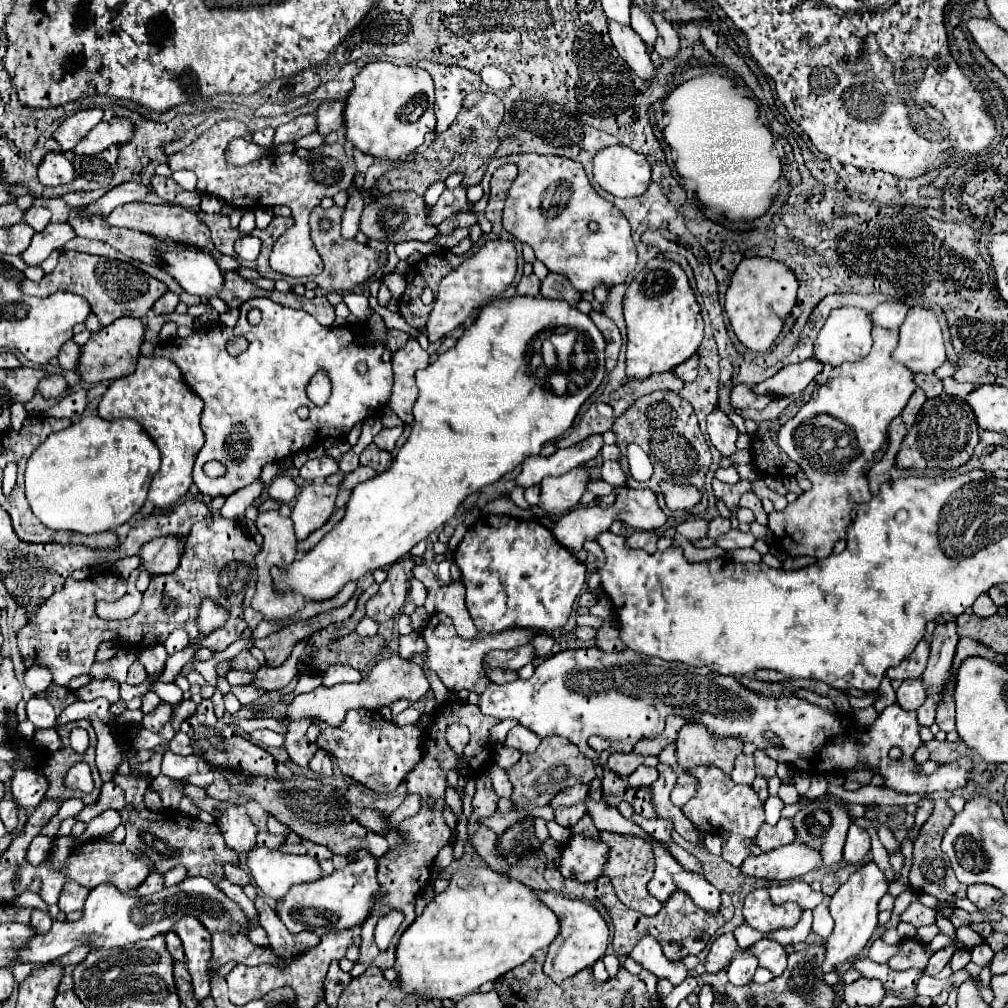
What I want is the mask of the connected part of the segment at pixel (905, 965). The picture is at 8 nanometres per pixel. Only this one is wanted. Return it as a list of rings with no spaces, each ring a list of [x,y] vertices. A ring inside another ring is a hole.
[[[904,939],[902,941],[902,951],[898,955],[894,955],[888,965],[892,969],[924,969],[926,963],[930,959],[930,951],[924,943],[916,941],[916,939]]]

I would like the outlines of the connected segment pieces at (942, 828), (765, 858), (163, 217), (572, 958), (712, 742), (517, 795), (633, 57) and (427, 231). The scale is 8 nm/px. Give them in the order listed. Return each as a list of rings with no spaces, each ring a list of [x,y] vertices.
[[[936,799],[934,813],[924,823],[924,827],[920,829],[920,837],[914,843],[914,859],[912,859],[912,869],[910,869],[910,875],[908,875],[908,883],[914,891],[918,891],[918,893],[930,891],[930,895],[934,895],[934,897],[938,897],[940,901],[946,901],[946,903],[956,903],[958,899],[966,897],[966,885],[956,879],[956,875],[952,873],[952,867],[948,865],[948,859],[944,857],[944,853],[940,849],[940,841],[942,841],[948,825],[952,823],[954,815],[956,813],[946,805],[944,799]]]
[[[790,843],[768,853],[760,853],[756,857],[750,855],[740,867],[740,871],[746,877],[782,883],[782,881],[792,881],[796,877],[802,877],[821,864],[822,857],[818,855],[818,851],[802,843]]]
[[[128,203],[128,205],[120,205],[116,207],[108,217],[106,221],[114,227],[126,227],[126,229],[134,229],[134,231],[140,231],[140,233],[146,233],[146,235],[152,235],[152,237],[168,237],[170,241],[184,241],[186,245],[192,245],[192,247],[198,247],[198,249],[204,249],[208,253],[214,253],[214,257],[218,259],[218,267],[224,269],[224,271],[234,271],[238,269],[238,261],[234,257],[228,257],[228,255],[222,255],[212,239],[210,239],[210,231],[206,229],[206,225],[196,217],[194,211],[190,209],[184,209],[184,207],[172,207],[172,205],[150,205],[150,203]]]
[[[536,891],[538,899],[550,907],[560,921],[560,933],[556,937],[556,941],[552,941],[552,945],[548,947],[546,953],[546,961],[544,961],[544,973],[560,983],[568,977],[572,977],[574,973],[592,967],[606,951],[608,945],[608,925],[606,921],[600,917],[600,913],[586,901],[580,899],[570,899],[570,897],[562,897],[562,895],[554,895],[554,893],[546,893],[546,891]]]
[[[686,723],[676,739],[676,757],[684,771],[696,765],[714,765],[730,775],[736,757],[742,753],[742,745],[744,743],[736,737],[712,739],[704,725]]]
[[[548,737],[540,743],[540,747],[534,753],[522,755],[516,765],[508,769],[508,777],[514,785],[514,793],[510,797],[514,811],[532,811],[536,807],[548,805],[548,801],[560,793],[566,787],[572,787],[576,783],[588,785],[596,777],[596,767],[592,761],[582,757],[576,745],[572,745],[568,739],[562,737]]]
[[[614,21],[608,23],[608,29],[610,29],[610,37],[612,37],[616,51],[628,63],[628,67],[642,81],[646,81],[646,83],[656,81],[658,69],[656,69],[654,61],[650,61],[650,55],[646,53],[646,45],[644,45],[644,41],[640,41],[636,31],[632,27],[624,27]]]
[[[394,191],[386,197],[380,197],[376,201],[372,201],[370,205],[364,207],[362,211],[362,221],[360,221],[360,231],[368,237],[368,239],[376,239],[382,241],[386,245],[390,243],[404,243],[404,241],[430,241],[434,239],[436,227],[426,223],[426,205],[424,199],[418,197],[412,191]]]

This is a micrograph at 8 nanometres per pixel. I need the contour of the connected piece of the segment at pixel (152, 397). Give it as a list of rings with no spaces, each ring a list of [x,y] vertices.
[[[140,357],[136,371],[112,381],[98,403],[98,415],[102,419],[112,421],[130,417],[138,421],[160,449],[162,465],[148,491],[148,501],[152,501],[158,511],[168,511],[188,493],[192,485],[194,459],[204,445],[204,433],[200,426],[202,409],[202,399],[196,397],[196,393],[192,393],[192,389],[184,383],[180,369],[172,361],[156,357]]]

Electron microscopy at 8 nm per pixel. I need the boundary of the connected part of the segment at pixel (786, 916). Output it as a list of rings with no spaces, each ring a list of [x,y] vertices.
[[[756,889],[752,891],[744,901],[744,919],[746,923],[760,931],[760,933],[772,933],[776,929],[790,929],[794,927],[802,917],[802,909],[796,903],[786,905],[772,905],[768,897],[768,889]]]

